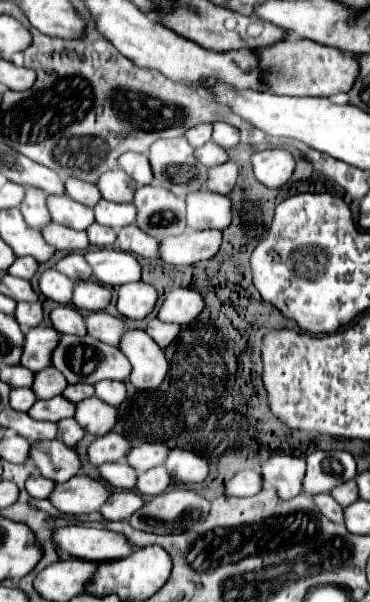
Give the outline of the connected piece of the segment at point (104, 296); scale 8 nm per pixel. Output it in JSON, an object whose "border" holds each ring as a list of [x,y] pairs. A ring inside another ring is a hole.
{"border":[[[77,281],[71,303],[81,311],[103,311],[111,301],[111,291],[95,281]]]}

